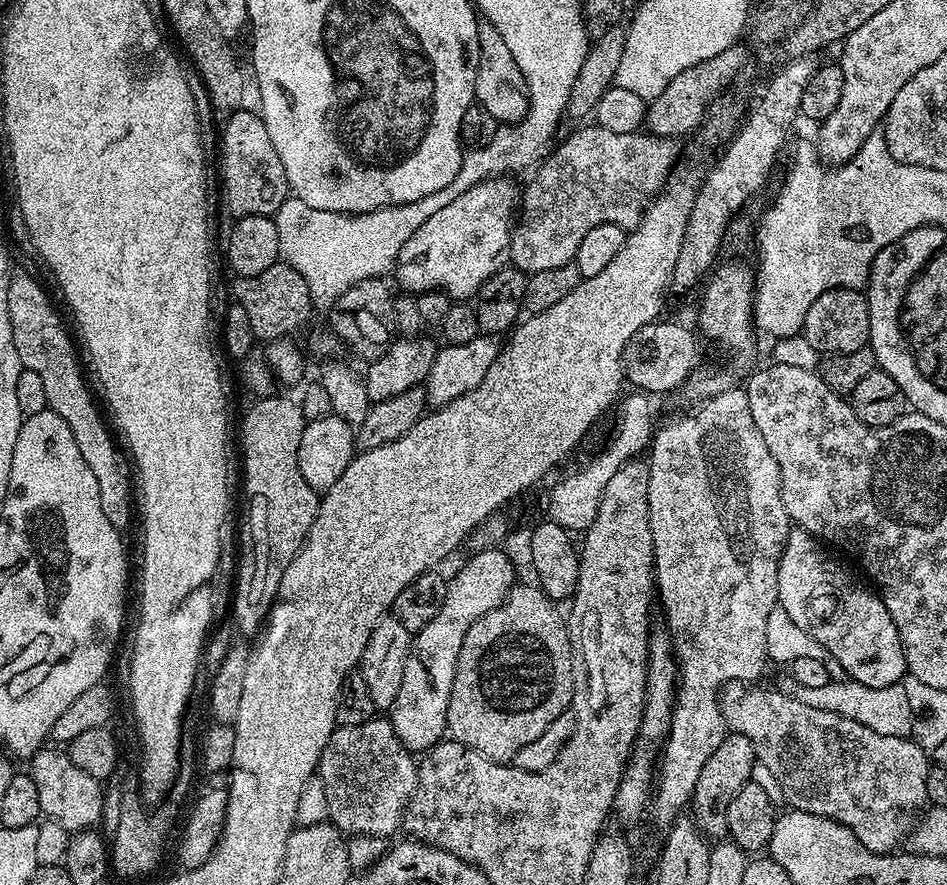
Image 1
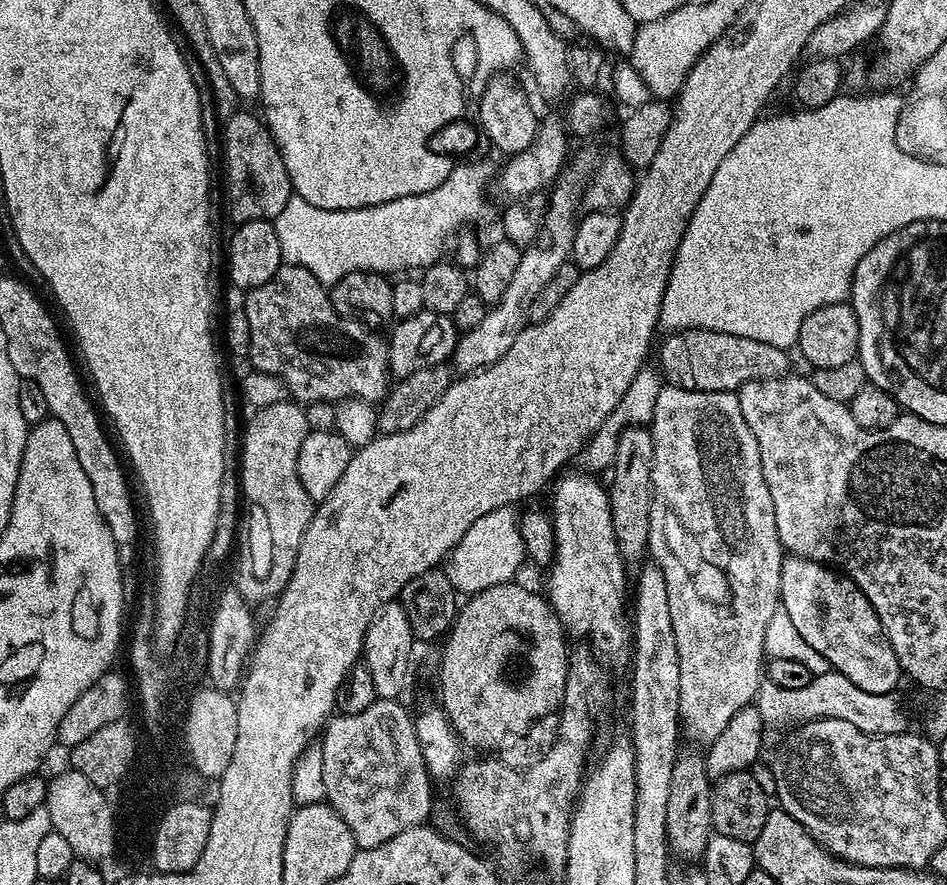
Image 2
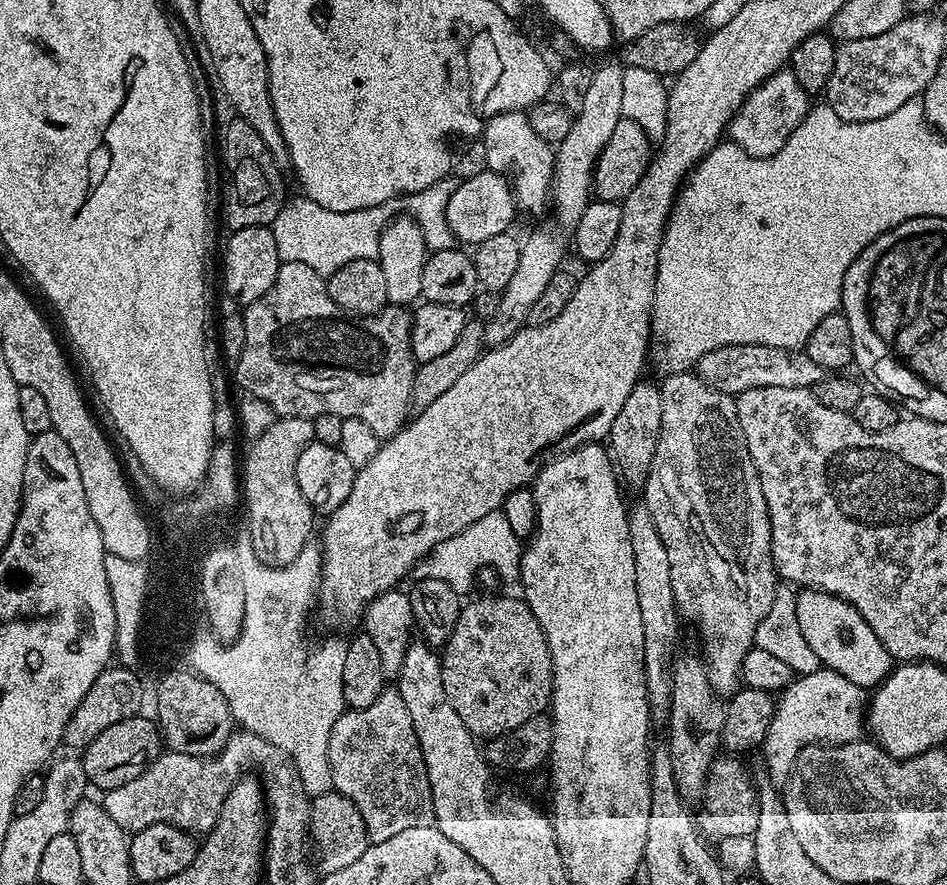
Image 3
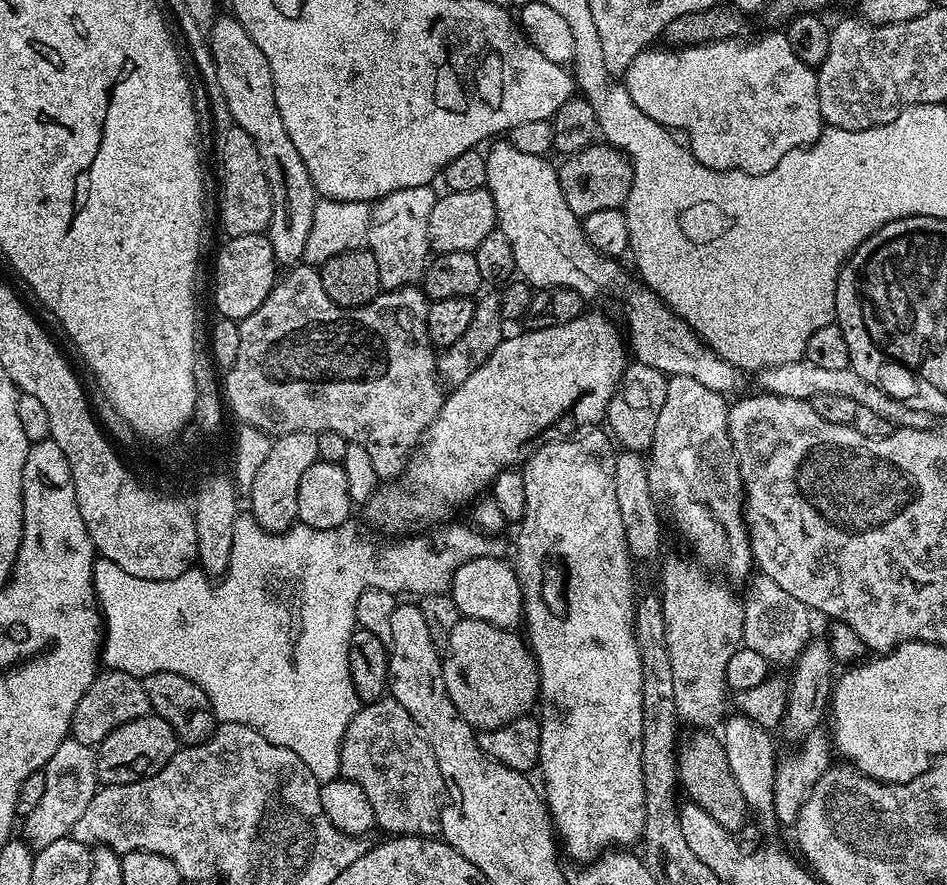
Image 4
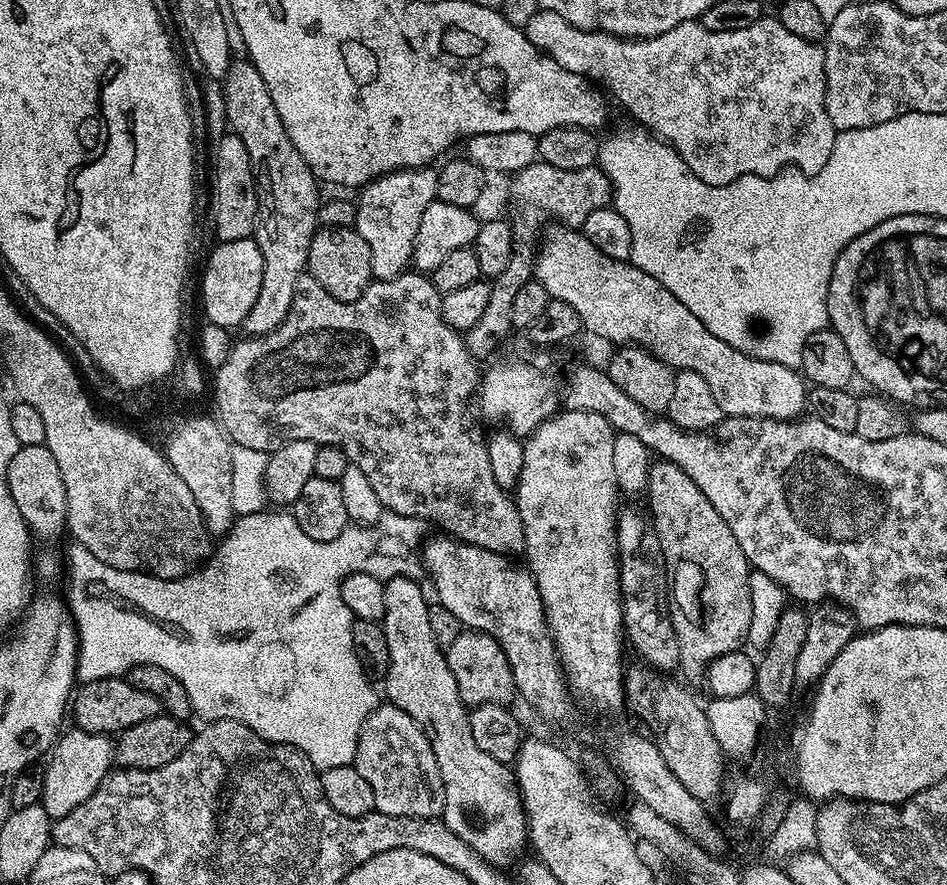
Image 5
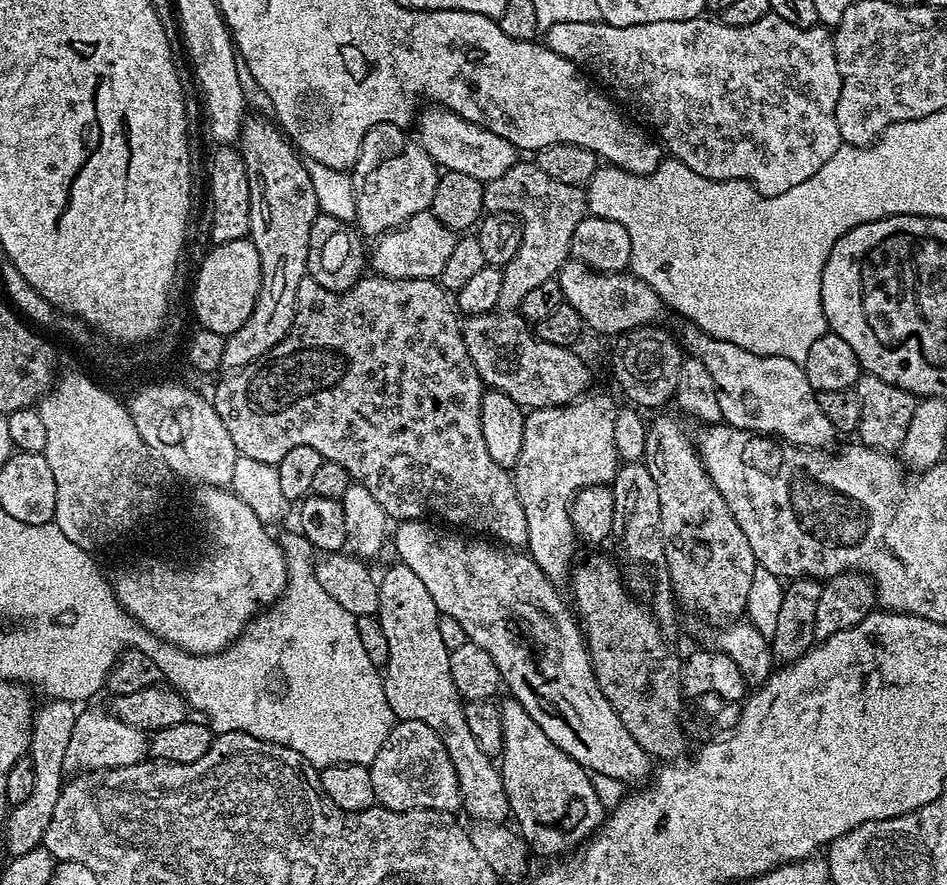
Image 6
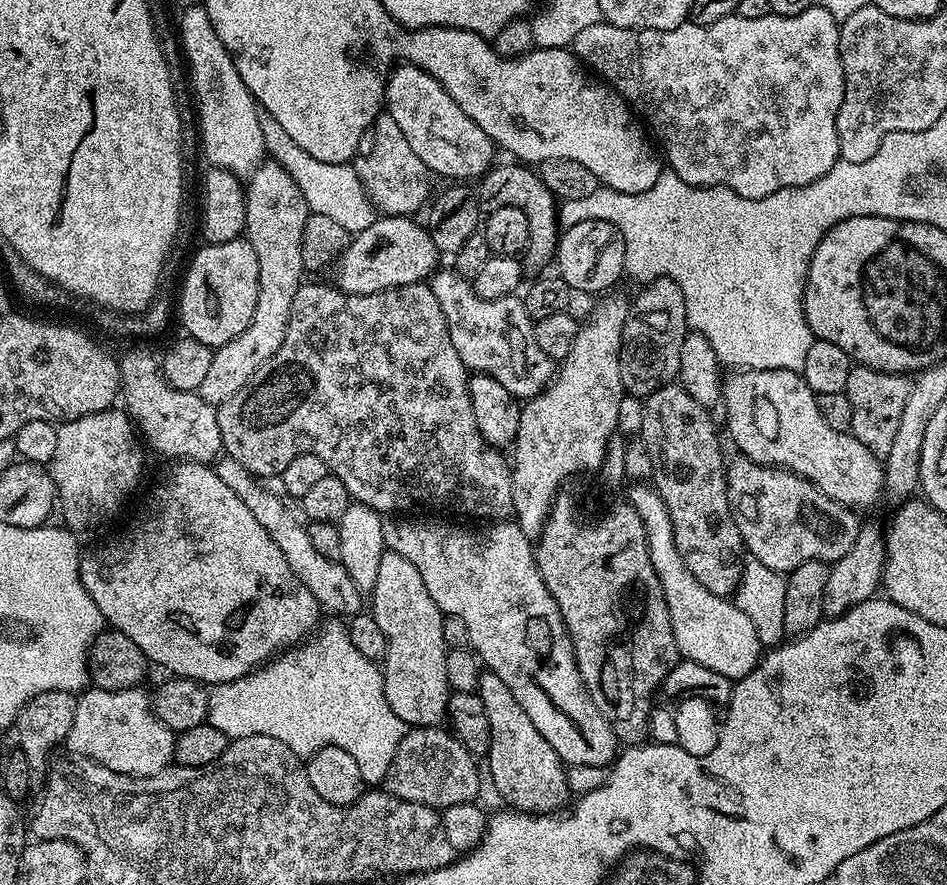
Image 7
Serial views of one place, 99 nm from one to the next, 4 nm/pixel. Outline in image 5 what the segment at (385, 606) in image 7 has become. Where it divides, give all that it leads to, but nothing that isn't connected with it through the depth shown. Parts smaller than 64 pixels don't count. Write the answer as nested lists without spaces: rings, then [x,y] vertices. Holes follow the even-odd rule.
[[[399,576],[384,585],[386,610],[382,623],[386,646],[390,646],[387,699],[394,706],[406,710],[406,714],[410,714],[410,718],[422,726],[432,743],[434,758],[438,758],[438,770],[444,783],[444,825],[454,830],[454,834],[458,834],[458,838],[462,838],[462,842],[466,842],[466,846],[470,846],[470,850],[474,850],[485,862],[493,866],[505,866],[512,859],[515,861],[521,855],[519,852],[528,844],[528,819],[524,813],[520,787],[516,785],[516,774],[509,765],[498,762],[498,758],[490,758],[490,754],[478,750],[474,743],[469,709],[458,694],[458,682],[454,682],[445,649],[434,642],[428,613],[430,604],[424,601],[424,592],[416,583],[413,577]]]

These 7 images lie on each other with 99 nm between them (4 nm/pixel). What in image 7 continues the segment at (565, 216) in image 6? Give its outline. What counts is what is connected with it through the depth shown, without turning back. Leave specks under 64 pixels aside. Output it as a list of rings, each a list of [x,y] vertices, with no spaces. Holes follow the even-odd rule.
[[[508,162],[488,169],[479,177],[478,199],[481,213],[487,214],[502,206],[518,206],[530,222],[530,242],[522,253],[522,264],[525,269],[544,268],[553,263],[558,239],[558,201],[552,191],[541,182],[539,175],[531,167],[520,162]]]

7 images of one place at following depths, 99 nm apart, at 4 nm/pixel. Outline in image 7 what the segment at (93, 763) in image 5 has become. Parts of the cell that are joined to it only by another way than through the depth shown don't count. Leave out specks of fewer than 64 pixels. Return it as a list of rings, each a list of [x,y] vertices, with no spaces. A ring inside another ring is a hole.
[[[95,686],[79,693],[74,710],[74,726],[70,726],[70,734],[66,741],[69,753],[85,756],[95,764],[106,766],[118,774],[131,776],[153,776],[163,772],[173,763],[176,754],[177,733],[171,732],[168,727],[152,710],[152,701],[149,693],[143,692],[143,687],[137,686],[126,690],[102,690]]]

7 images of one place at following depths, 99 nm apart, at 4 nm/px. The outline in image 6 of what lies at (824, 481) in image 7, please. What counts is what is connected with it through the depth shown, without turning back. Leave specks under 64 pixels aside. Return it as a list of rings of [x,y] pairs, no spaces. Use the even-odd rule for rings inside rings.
[[[685,323],[684,329],[678,332],[678,339],[683,351],[688,356],[698,358],[710,378],[714,378],[714,390],[718,390],[718,406],[722,410],[722,421],[731,428],[741,428],[747,432],[754,432],[757,436],[770,436],[779,438],[785,444],[795,444],[797,448],[815,448],[824,450],[829,447],[832,439],[838,436],[835,428],[830,426],[826,414],[816,401],[816,393],[810,386],[801,365],[790,362],[790,358],[777,356],[755,356],[750,350],[742,350],[742,346],[734,346],[734,342],[722,342],[706,334],[698,326]]]

